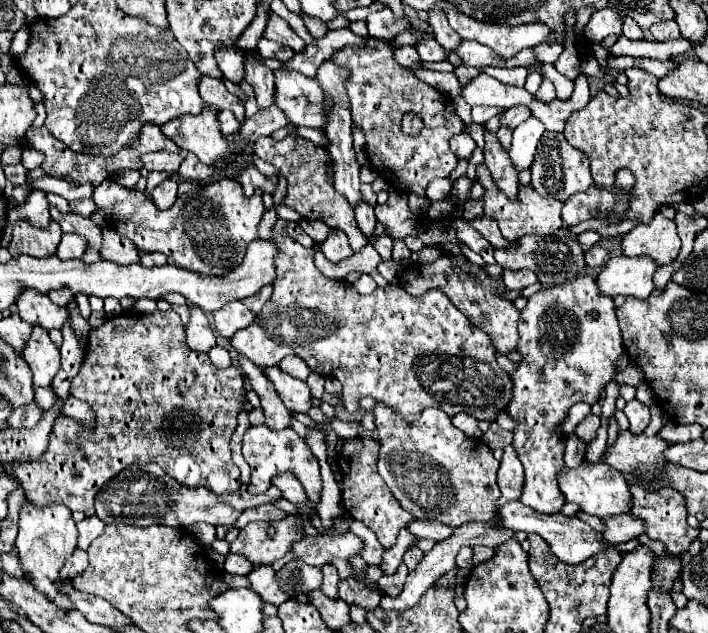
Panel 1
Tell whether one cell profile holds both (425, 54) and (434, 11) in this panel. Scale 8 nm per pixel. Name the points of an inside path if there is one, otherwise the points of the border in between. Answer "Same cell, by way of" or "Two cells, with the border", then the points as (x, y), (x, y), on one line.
Two cells, with the border (429, 30), (433, 32), (433, 38), (449, 54)

